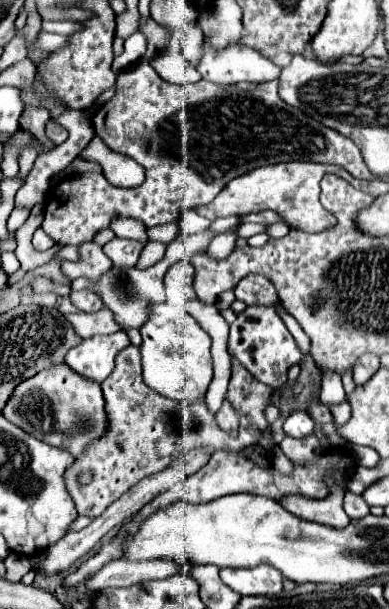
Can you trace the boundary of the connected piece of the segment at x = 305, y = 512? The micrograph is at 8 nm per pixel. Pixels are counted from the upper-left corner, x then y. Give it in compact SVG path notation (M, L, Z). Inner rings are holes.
M332 472L326 475L329 495L325 499L303 499L301 495L289 495L283 499L283 507L299 519L311 519L313 523L323 523L327 527L347 527L351 521L343 511L344 491L332 478Z

